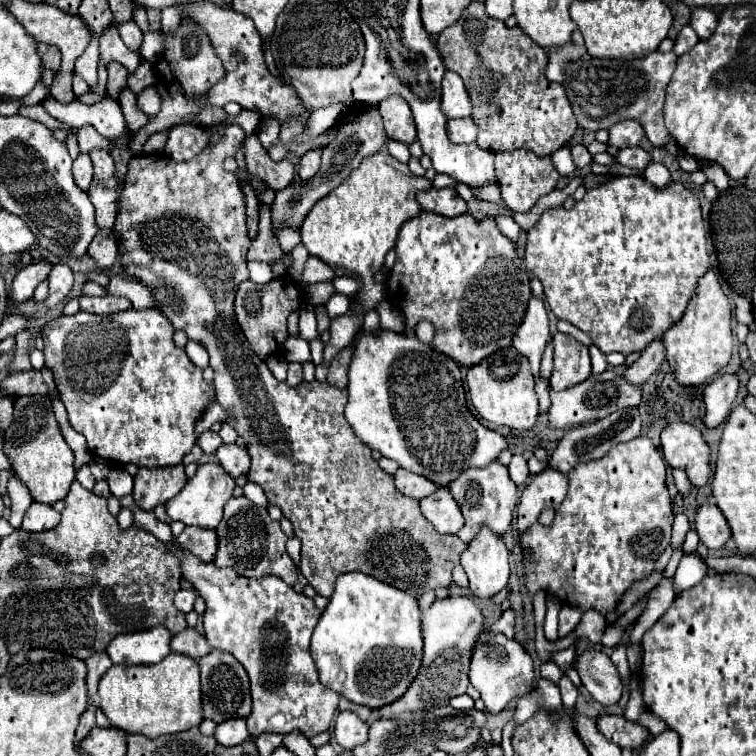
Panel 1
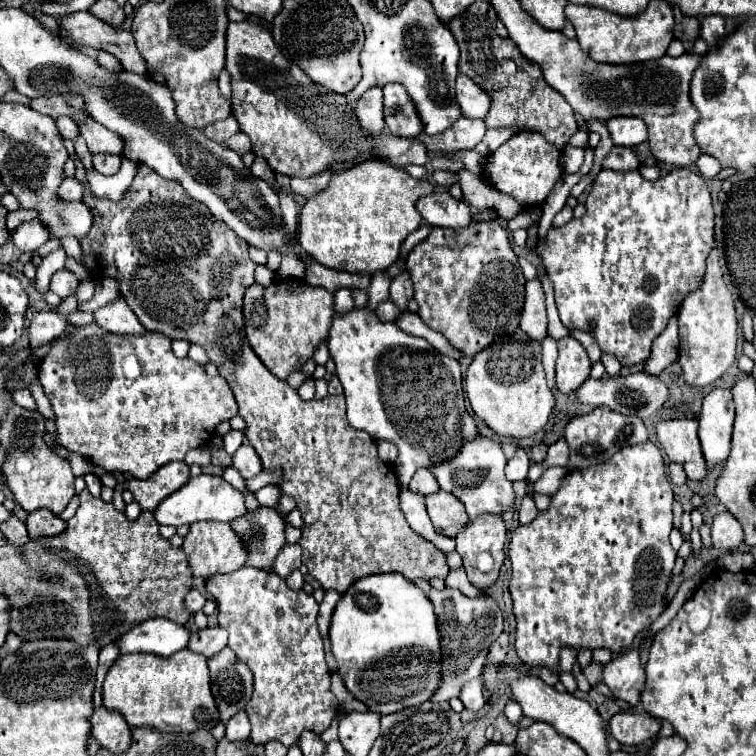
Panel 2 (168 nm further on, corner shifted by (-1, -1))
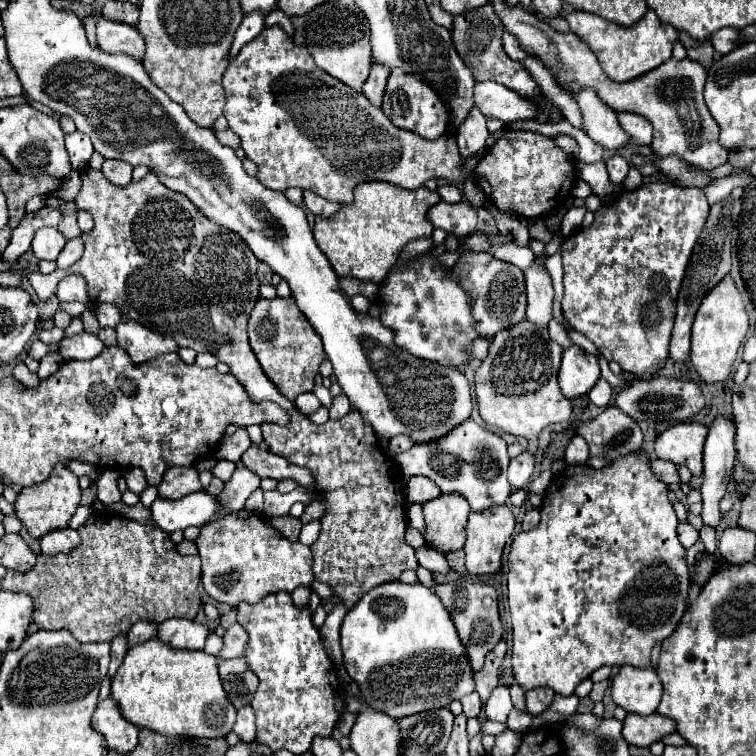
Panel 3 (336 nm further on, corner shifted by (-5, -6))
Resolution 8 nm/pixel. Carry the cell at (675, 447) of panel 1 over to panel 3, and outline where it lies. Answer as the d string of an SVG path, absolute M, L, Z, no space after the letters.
M681 422L655 440L655 452L661 460L669 460L679 466L687 466L693 476L703 472L703 442L707 436L707 426L699 422Z

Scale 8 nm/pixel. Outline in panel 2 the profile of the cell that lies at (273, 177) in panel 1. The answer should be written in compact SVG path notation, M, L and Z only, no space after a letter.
M235 133L235 135L231 135L227 141L227 147L231 147L233 151L237 151L239 155L243 155L245 151L251 151L251 141L249 141L249 137L245 135L245 133Z

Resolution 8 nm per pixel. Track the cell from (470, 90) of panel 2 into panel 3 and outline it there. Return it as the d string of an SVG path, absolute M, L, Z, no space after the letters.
M477 82L473 88L475 108L487 118L499 118L503 122L531 120L537 112L537 106L531 100L525 100L497 82Z

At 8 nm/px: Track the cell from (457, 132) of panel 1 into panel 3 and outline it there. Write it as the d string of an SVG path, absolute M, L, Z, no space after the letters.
M475 108L469 112L467 120L459 126L457 134L457 146L459 146L459 154L461 158L469 158L473 154L477 154L479 150L485 148L485 142L489 138L487 126L485 126L485 118L475 112Z

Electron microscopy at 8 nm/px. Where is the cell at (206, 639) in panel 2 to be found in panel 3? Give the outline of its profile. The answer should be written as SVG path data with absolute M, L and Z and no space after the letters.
M233 624L227 628L223 636L223 648L217 654L217 660L227 660L227 658L237 658L243 656L243 648L247 644L247 634L239 624Z

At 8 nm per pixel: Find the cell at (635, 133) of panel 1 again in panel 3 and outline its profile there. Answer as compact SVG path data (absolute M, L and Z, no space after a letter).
M621 112L619 116L619 124L623 126L623 130L629 134L631 144L633 146L649 146L651 138L653 138L653 128L651 122L639 114L625 114Z

